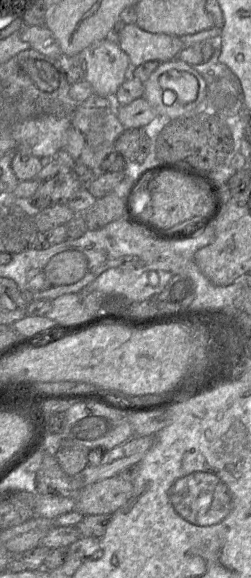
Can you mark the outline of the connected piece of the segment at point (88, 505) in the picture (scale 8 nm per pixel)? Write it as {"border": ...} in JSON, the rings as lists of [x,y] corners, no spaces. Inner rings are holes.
{"border":[[[113,476],[88,485],[77,492],[73,511],[78,511],[84,516],[112,515],[126,504],[132,494],[132,482]]]}

